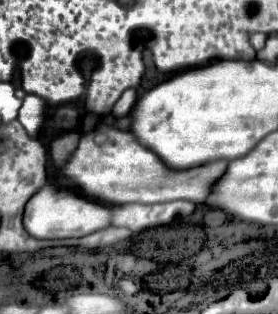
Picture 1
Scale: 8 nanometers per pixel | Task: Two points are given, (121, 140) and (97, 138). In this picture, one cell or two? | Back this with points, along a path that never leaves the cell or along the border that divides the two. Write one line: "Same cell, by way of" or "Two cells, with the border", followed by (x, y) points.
Same cell, by way of (98, 138)

